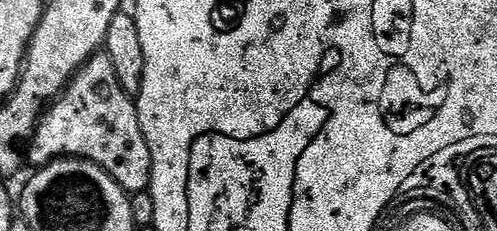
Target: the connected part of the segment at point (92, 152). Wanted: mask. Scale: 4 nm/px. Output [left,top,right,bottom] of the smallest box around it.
[26,52,152,195]

